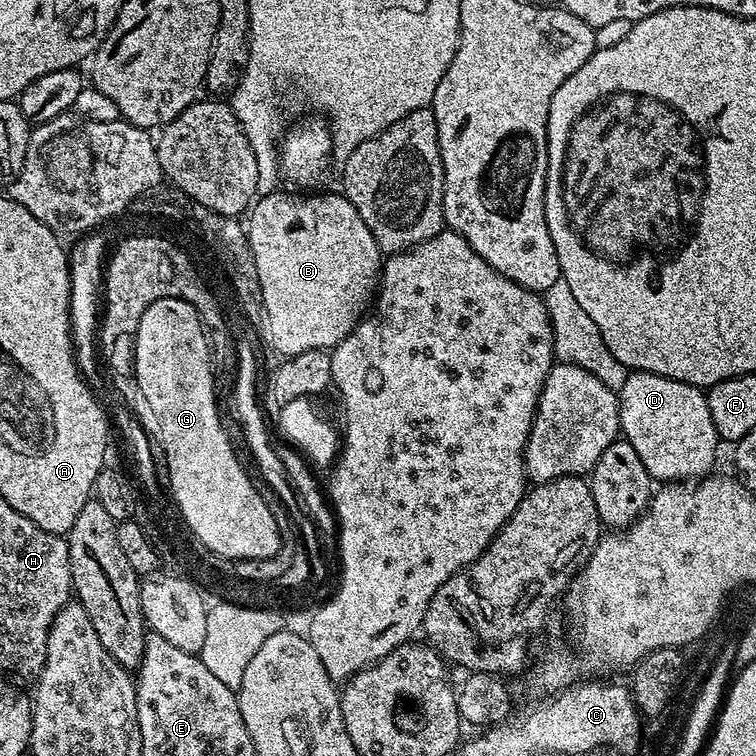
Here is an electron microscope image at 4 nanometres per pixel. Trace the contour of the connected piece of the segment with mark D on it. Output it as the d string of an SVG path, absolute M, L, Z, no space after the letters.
M629 371L626 382L618 389L620 402L620 430L623 439L634 446L642 466L656 482L692 482L713 471L716 464L718 437L714 430L714 418L710 418L708 397L699 388L674 378L666 378L649 372Z

